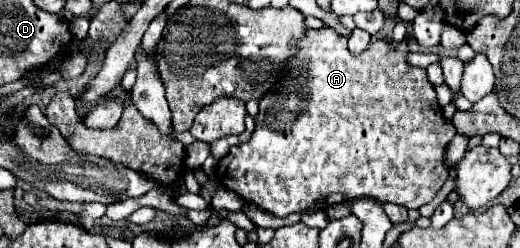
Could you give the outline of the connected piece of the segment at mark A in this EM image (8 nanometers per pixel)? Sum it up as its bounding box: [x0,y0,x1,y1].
[216,27,456,217]

